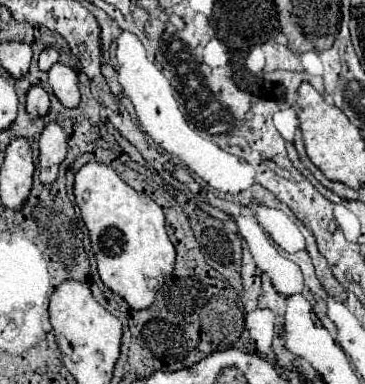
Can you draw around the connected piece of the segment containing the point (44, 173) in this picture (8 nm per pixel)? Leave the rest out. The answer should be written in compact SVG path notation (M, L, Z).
M49 123L39 139L39 171L41 183L51 187L59 175L59 165L65 159L67 137L57 123Z

